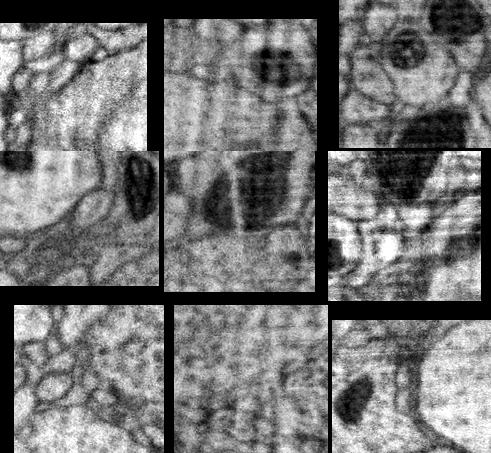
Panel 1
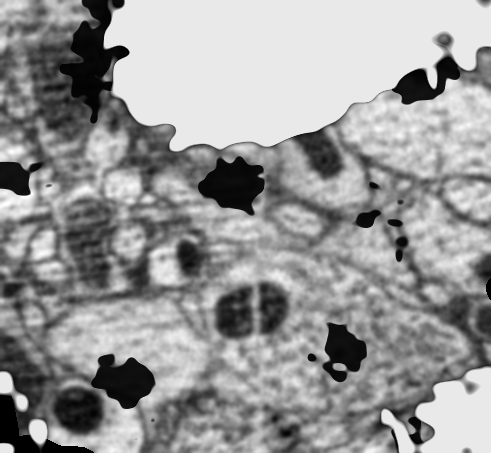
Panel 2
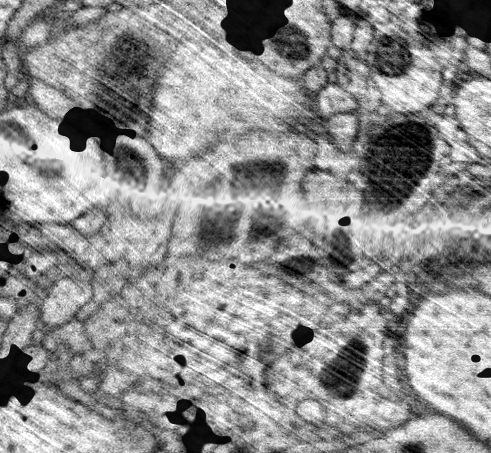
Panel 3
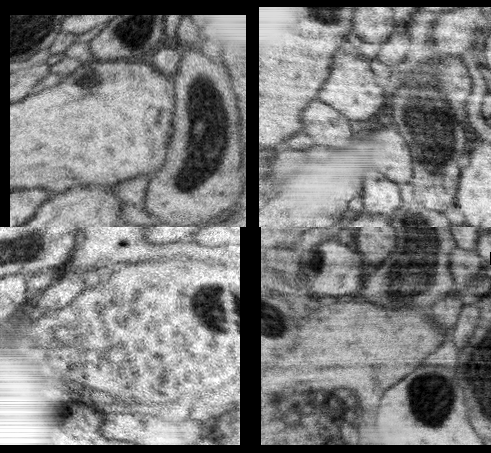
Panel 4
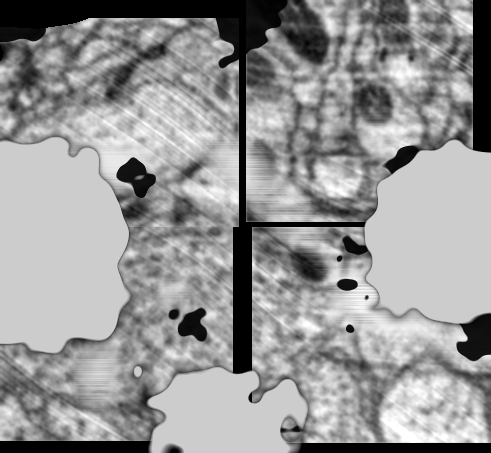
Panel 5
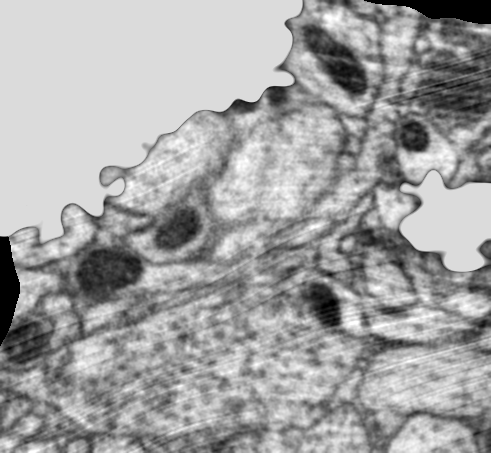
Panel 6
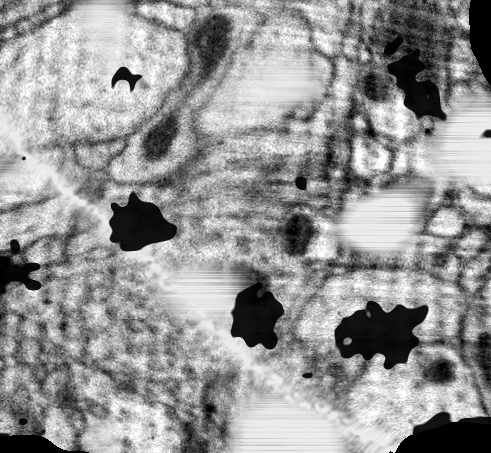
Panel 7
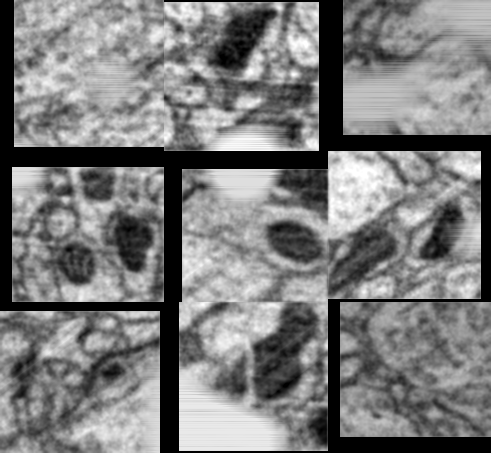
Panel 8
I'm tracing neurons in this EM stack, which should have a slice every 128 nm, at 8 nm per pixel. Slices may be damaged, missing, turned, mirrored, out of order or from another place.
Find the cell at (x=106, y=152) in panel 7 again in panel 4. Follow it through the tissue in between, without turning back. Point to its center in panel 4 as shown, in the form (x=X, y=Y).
(x=132, y=193)

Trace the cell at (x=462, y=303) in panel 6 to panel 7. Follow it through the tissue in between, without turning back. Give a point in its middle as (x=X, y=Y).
(x=450, y=222)

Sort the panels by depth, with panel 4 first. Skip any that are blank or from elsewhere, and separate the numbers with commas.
4, 2, 7, 6, 5, 8, 1, 3

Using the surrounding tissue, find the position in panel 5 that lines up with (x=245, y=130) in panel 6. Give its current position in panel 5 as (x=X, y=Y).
(x=214, y=124)

